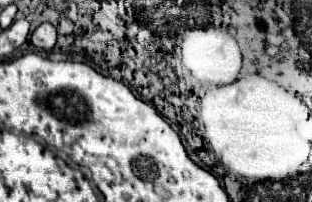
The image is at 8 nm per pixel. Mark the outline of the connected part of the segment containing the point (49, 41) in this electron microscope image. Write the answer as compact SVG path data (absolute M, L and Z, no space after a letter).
M41 24L33 34L31 34L31 44L39 50L53 50L57 42L57 30L51 24Z

